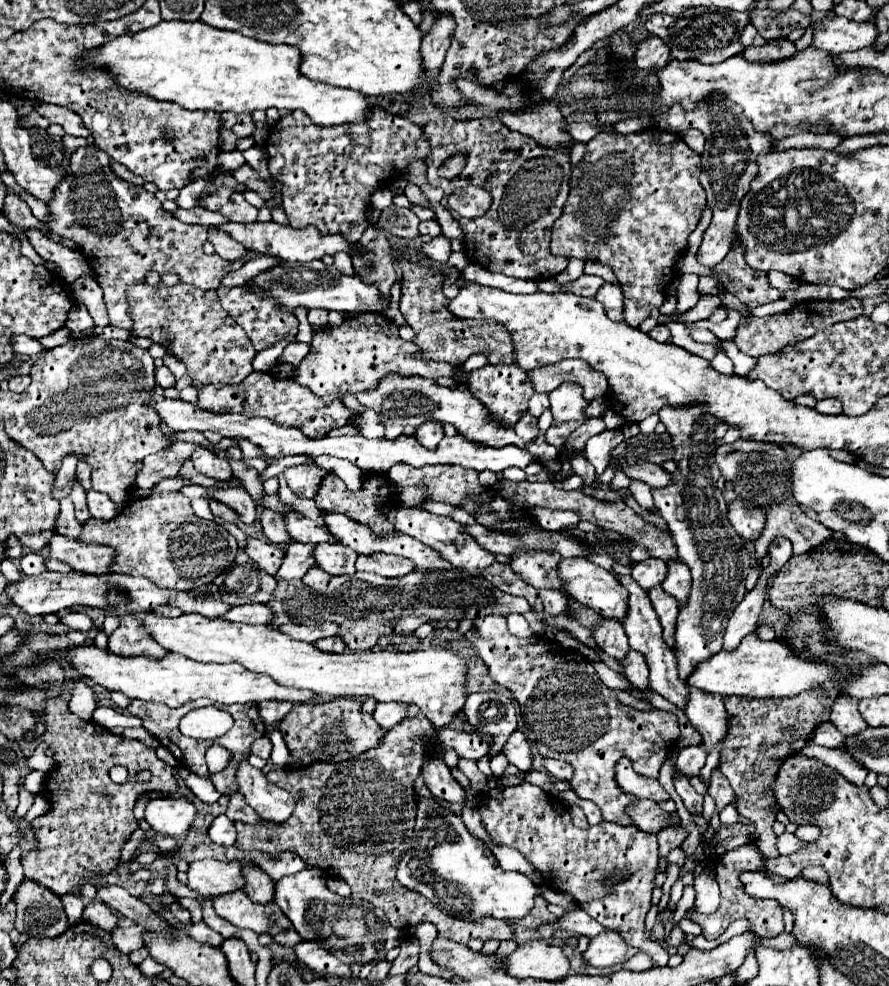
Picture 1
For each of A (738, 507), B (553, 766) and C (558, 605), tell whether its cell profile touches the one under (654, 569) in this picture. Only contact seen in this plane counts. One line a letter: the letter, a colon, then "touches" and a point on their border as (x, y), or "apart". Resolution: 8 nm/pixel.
A: apart
B: apart
C: apart

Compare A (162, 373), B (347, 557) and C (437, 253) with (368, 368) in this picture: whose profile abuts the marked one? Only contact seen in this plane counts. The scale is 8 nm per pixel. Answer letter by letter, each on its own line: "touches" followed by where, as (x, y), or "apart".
A: apart
B: apart
C: apart

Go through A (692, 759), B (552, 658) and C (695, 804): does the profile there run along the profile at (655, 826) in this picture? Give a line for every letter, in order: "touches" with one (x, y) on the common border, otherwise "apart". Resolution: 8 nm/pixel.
A: apart
B: touches (630, 814)
C: apart

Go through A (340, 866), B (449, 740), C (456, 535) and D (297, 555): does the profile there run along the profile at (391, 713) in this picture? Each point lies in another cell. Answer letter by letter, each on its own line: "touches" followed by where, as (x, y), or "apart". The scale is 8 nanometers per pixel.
A: touches (399, 722)
B: apart
C: apart
D: apart

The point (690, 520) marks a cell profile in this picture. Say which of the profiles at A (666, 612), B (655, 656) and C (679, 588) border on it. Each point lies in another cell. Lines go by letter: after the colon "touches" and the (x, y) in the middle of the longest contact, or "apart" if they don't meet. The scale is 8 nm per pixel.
A: touches (675, 627)
B: touches (677, 666)
C: touches (691, 582)

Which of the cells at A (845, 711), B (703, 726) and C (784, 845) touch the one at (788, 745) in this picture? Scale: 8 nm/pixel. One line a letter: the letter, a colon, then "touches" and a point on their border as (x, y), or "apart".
A: touches (831, 708)
B: touches (728, 718)
C: touches (776, 845)

